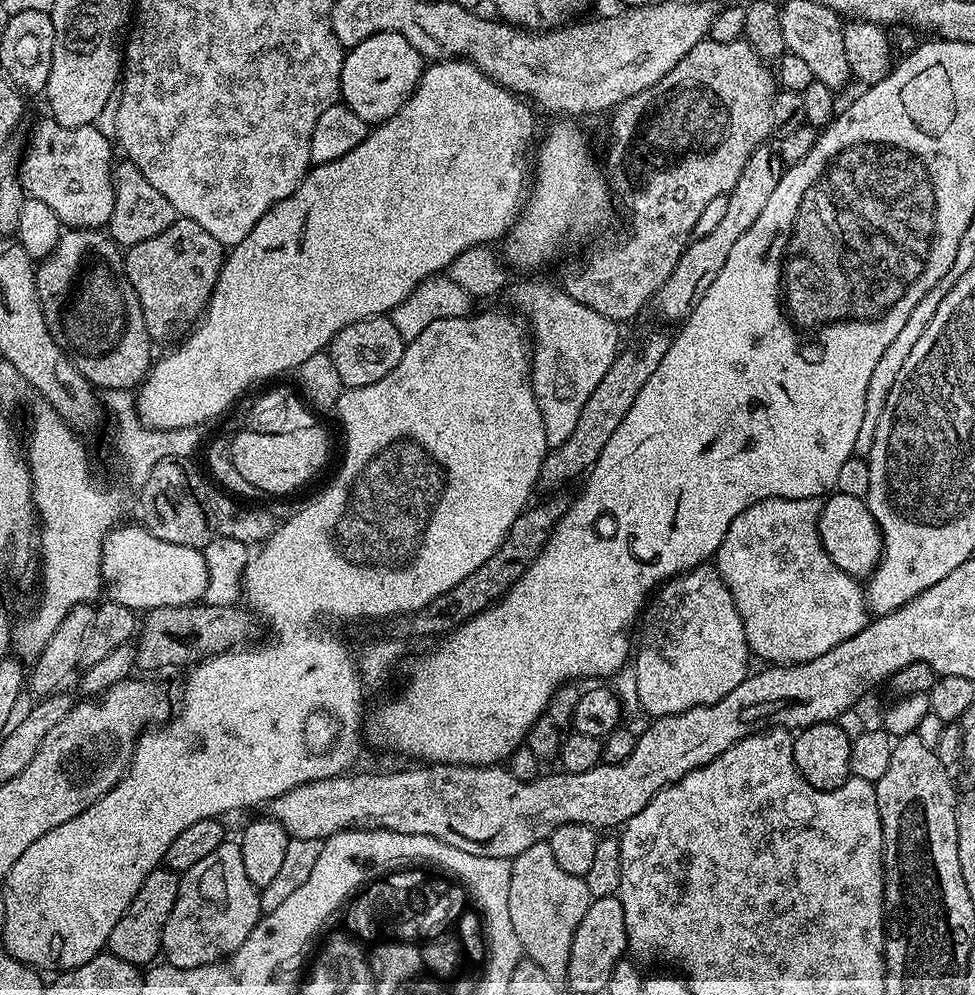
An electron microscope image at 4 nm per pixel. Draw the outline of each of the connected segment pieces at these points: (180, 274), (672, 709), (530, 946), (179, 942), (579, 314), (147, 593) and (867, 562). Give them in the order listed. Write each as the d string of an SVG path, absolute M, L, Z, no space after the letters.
M177 218L170 227L162 230L162 234L154 234L154 238L146 238L146 242L138 242L123 253L124 273L130 286L134 286L134 294L138 294L142 318L146 318L146 330L157 345L168 346L187 336L196 321L204 315L204 307L212 297L225 255L225 245L220 244L214 234L202 230L198 222L183 218Z
M708 562L699 564L698 567L673 576L660 585L643 609L642 619L638 624L638 643L634 648L634 664L635 660L640 708L648 711L652 718L678 714L694 706L718 702L726 698L726 694L730 694L730 690L734 690L738 682L749 676L750 653L744 623L726 582L715 566Z
M547 842L522 850L511 865L510 918L514 921L514 934L518 934L518 942L524 947L524 956L542 966L553 978L567 977L570 946L578 922L582 922L582 914L586 914L594 898L582 876L566 874L566 870L554 862Z
M226 842L206 854L202 862L190 866L180 876L178 898L174 902L174 910L170 910L170 918L166 918L166 926L162 934L162 956L167 963L176 968L197 968L207 964L215 964L225 959L250 938L254 926L260 921L260 894L257 888L246 878L246 866L242 866L242 850L239 843Z
M520 280L509 283L506 297L512 304L520 307L521 317L529 316L530 324L530 363L532 366L532 389L538 402L538 410L542 414L542 426L546 426L546 442L555 446L566 442L570 434L574 434L574 425L578 422L578 414L582 414L582 406L586 406L586 398L594 394L594 386L602 382L606 370L614 362L617 352L622 347L617 321L598 314L582 302L574 302L559 287L551 288L548 284L535 284L532 280Z
M136 524L113 527L104 539L100 578L107 599L137 610L201 603L207 586L203 551L190 546L174 546L174 542L162 542L162 538L154 538L147 528Z
M838 490L823 501L820 510L820 541L826 554L830 554L834 566L857 578L871 576L880 564L880 555L884 553L884 538L867 503L861 497L842 494Z

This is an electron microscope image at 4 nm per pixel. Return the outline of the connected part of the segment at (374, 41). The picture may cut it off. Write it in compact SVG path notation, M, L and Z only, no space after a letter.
M383 32L358 42L358 46L347 49L342 62L340 75L340 100L365 120L369 126L375 126L388 120L412 97L424 72L424 57L402 38L402 34Z

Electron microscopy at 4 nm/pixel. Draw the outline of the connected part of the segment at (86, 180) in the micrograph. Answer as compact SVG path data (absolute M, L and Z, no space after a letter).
M45 118L45 120L33 130L32 141L29 142L28 148L26 144L26 151L23 153L20 161L20 184L31 199L50 206L50 210L54 210L54 214L59 218L61 225L67 226L68 228L103 229L105 225L107 225L110 214L114 214L114 182L112 181L114 159L112 160L112 148L114 152L113 141L100 133L99 130L96 129L95 124L87 124L86 126L62 126L56 120Z

